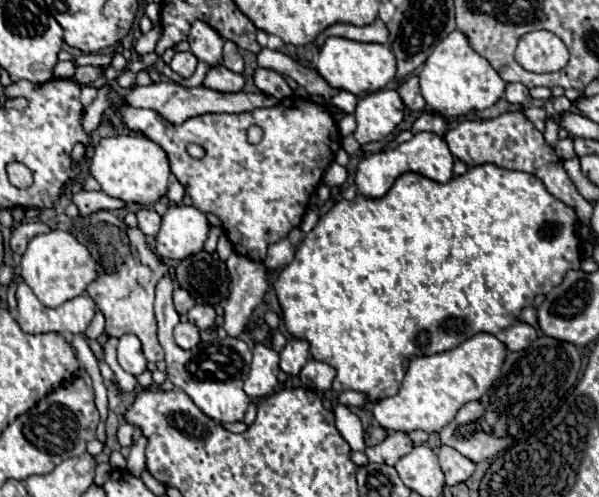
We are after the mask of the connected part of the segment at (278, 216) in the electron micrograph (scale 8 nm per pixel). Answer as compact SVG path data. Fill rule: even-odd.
M290 96L274 108L244 114L204 114L180 126L170 124L156 110L132 108L130 104L120 108L120 116L128 130L142 132L166 150L172 174L186 188L192 204L218 216L236 252L256 262L266 258L266 248L272 242L278 242L290 228L300 224L322 172L332 164L340 146L340 132L332 112L300 96ZM252 124L264 130L260 144L246 140ZM188 144L202 146L204 158L192 158L186 152Z

